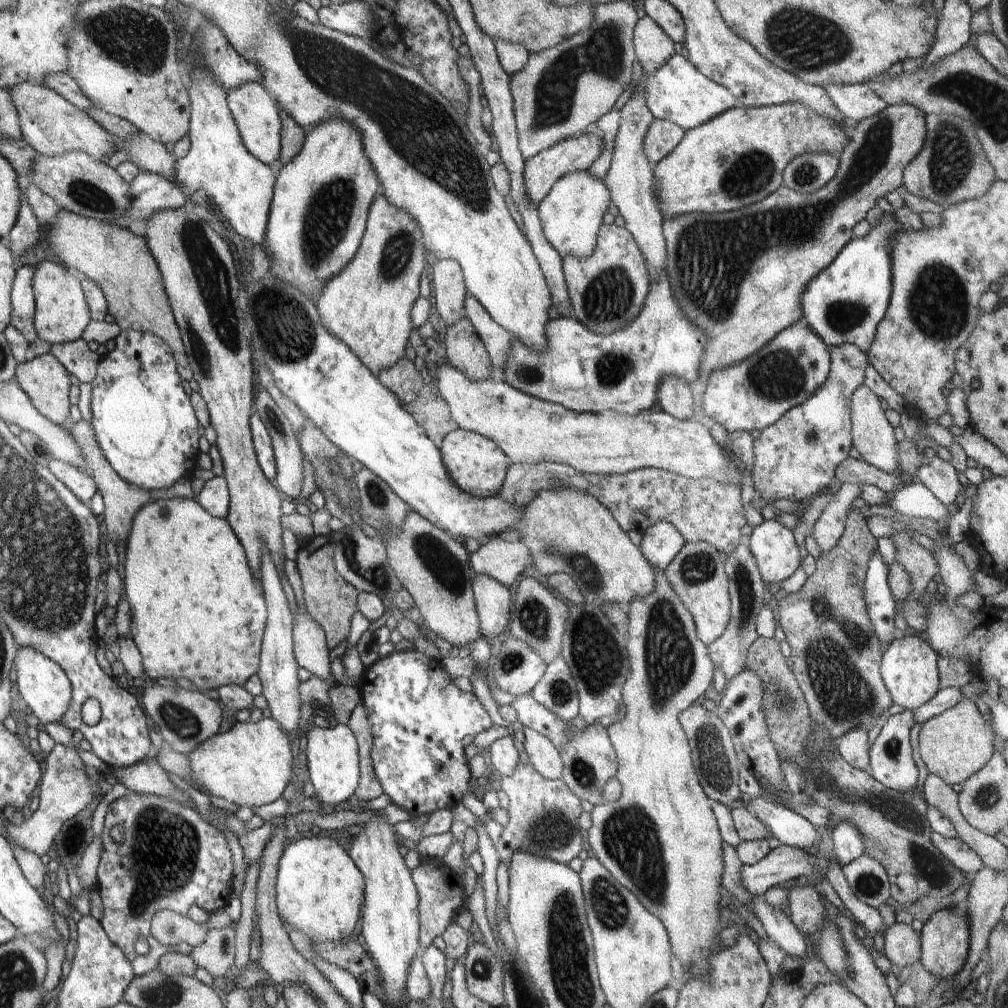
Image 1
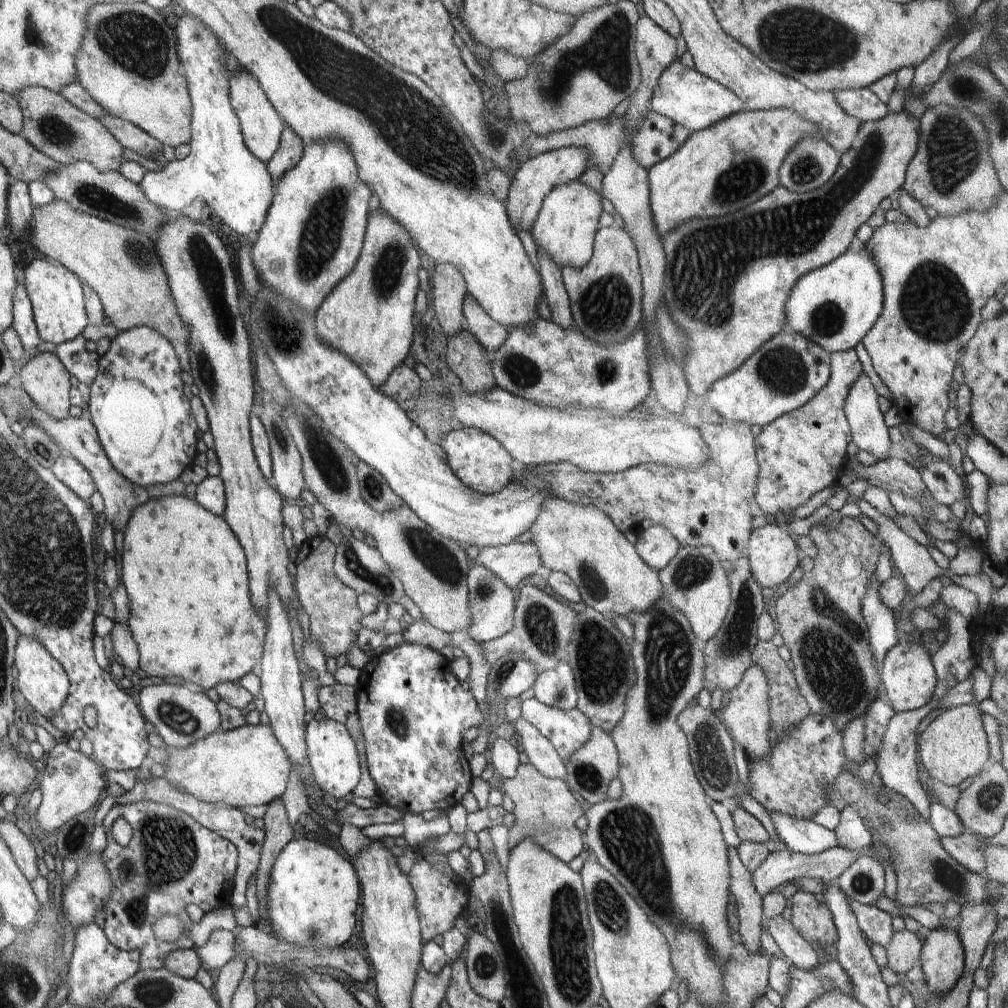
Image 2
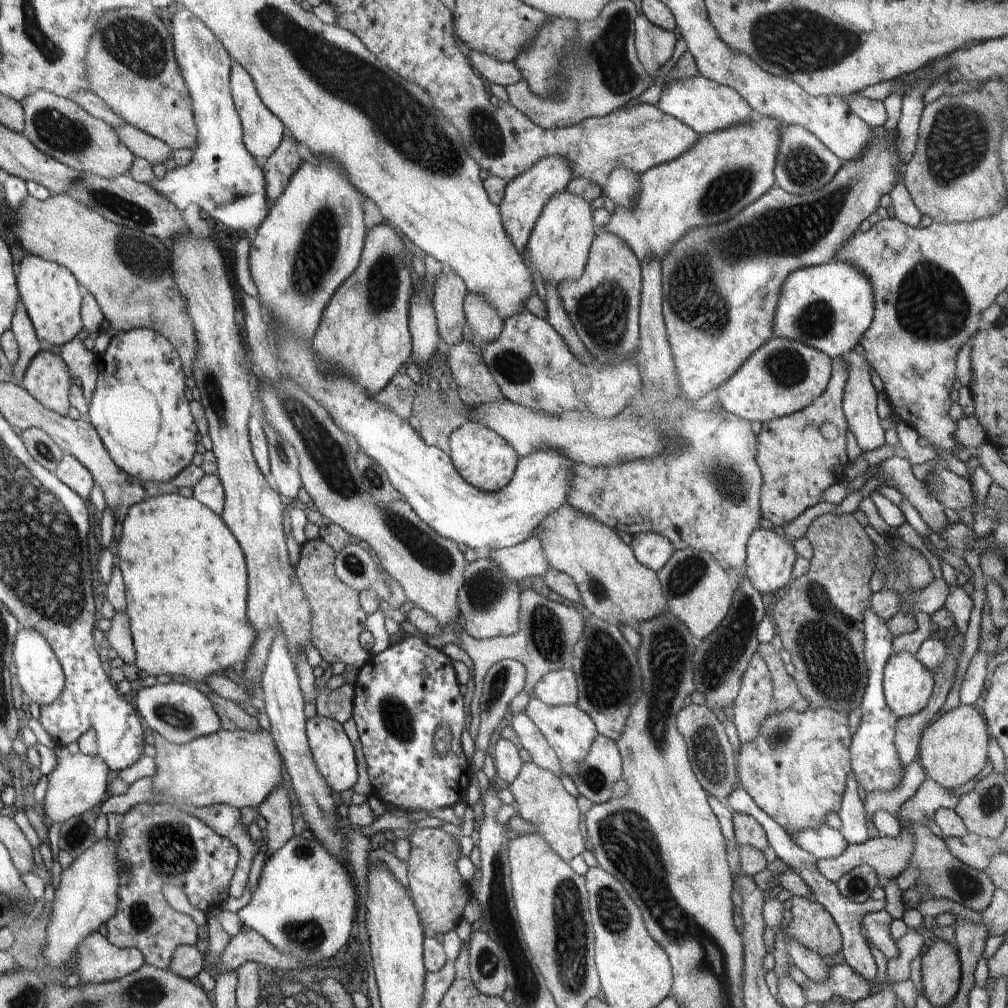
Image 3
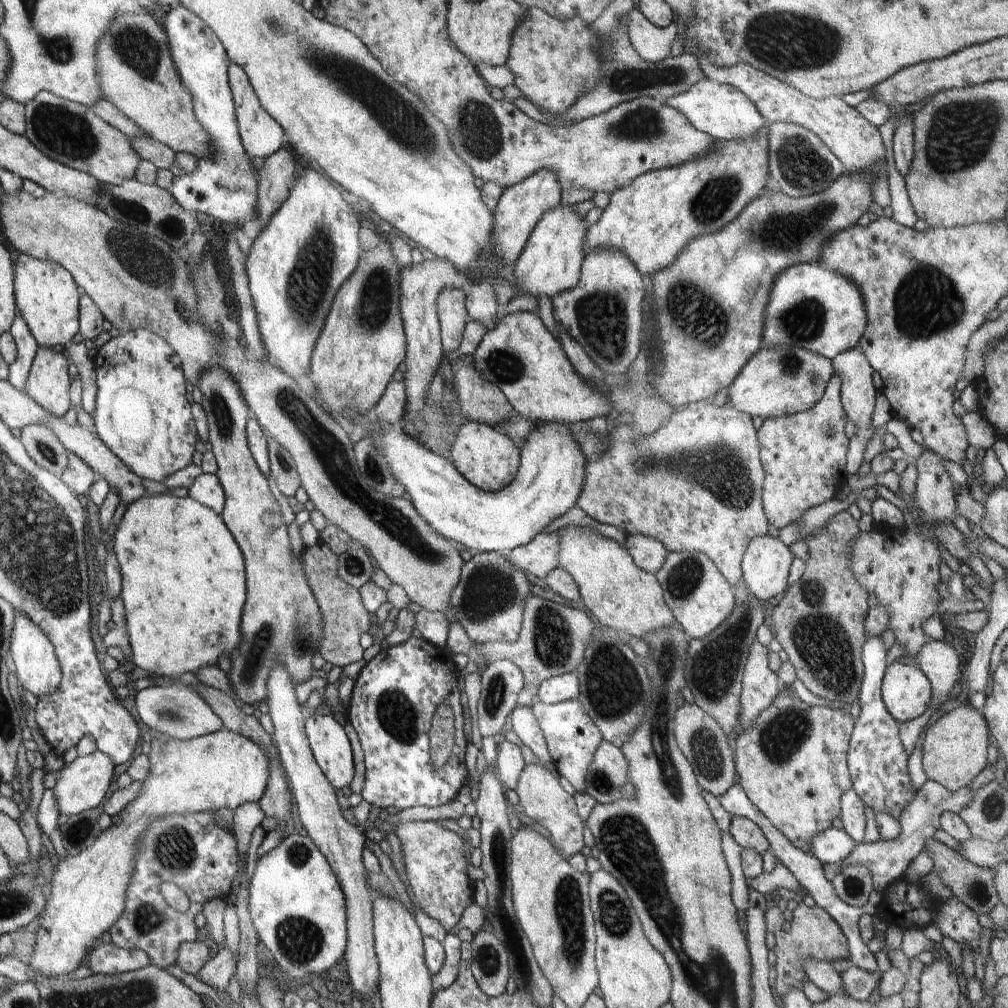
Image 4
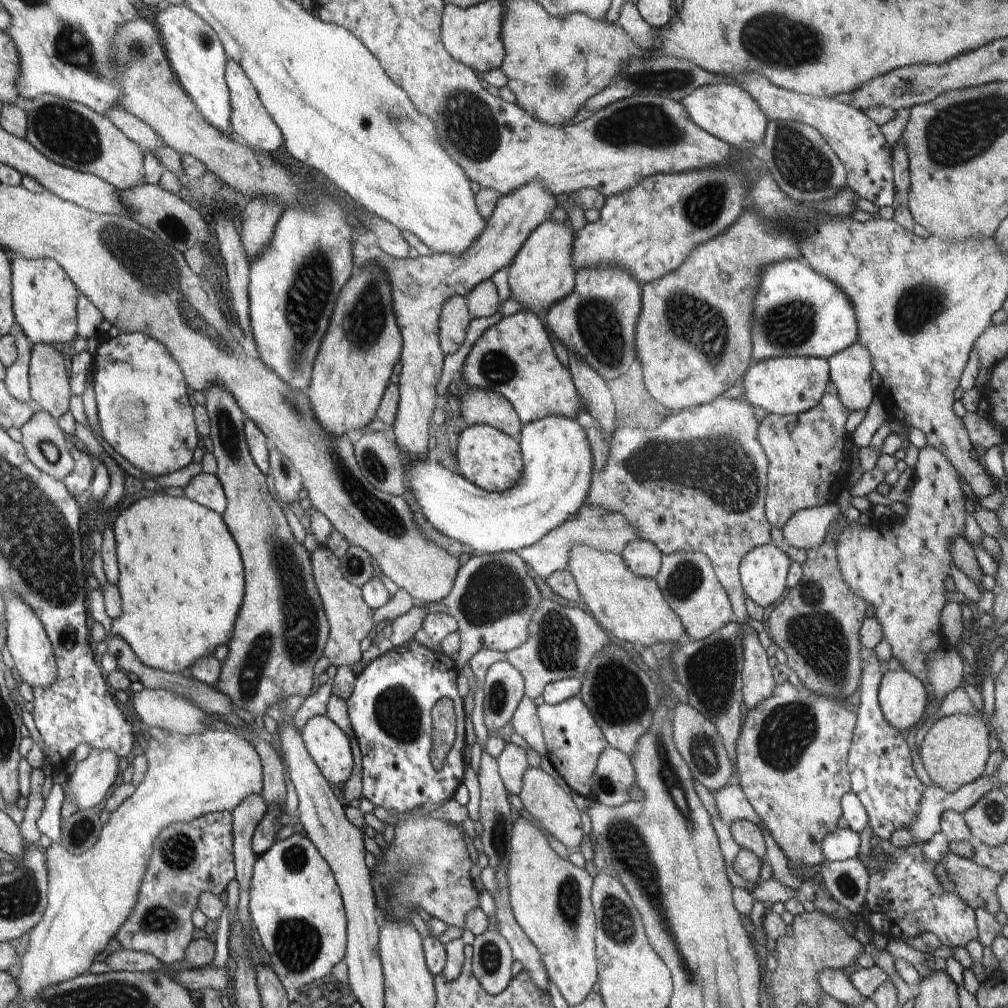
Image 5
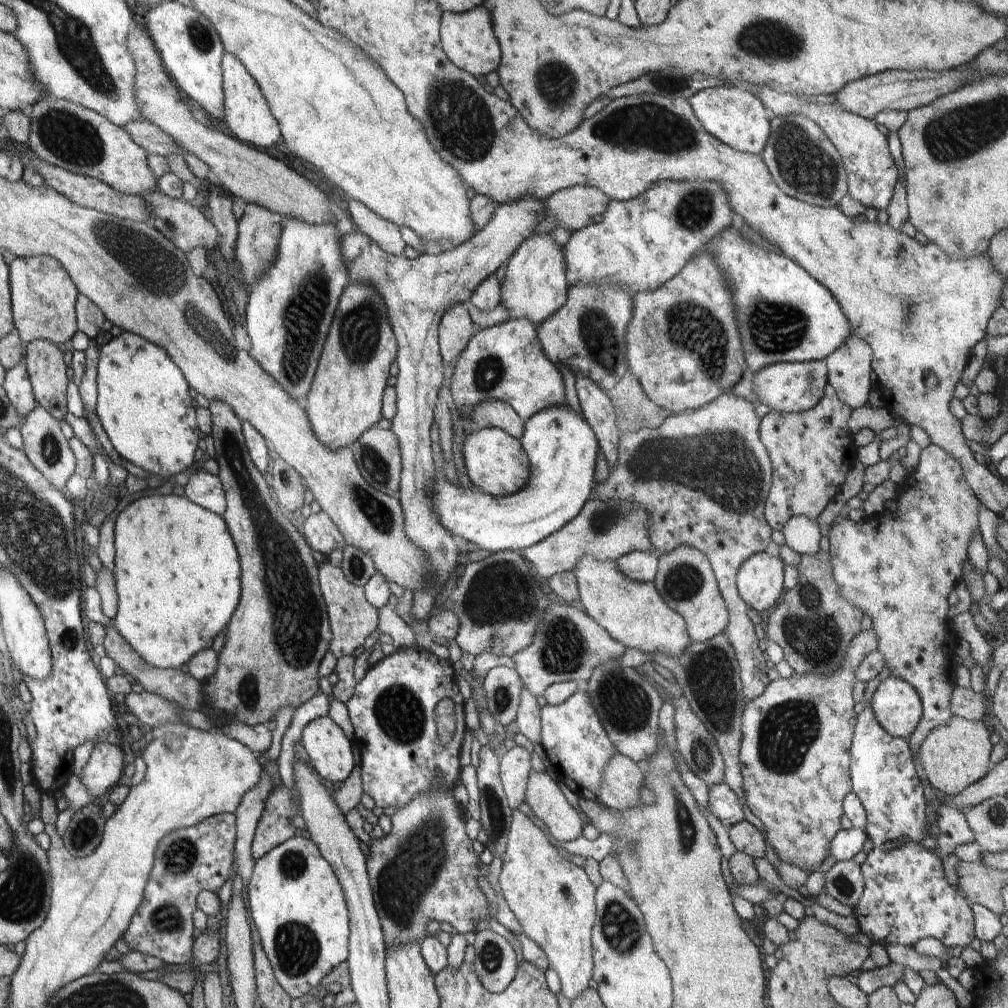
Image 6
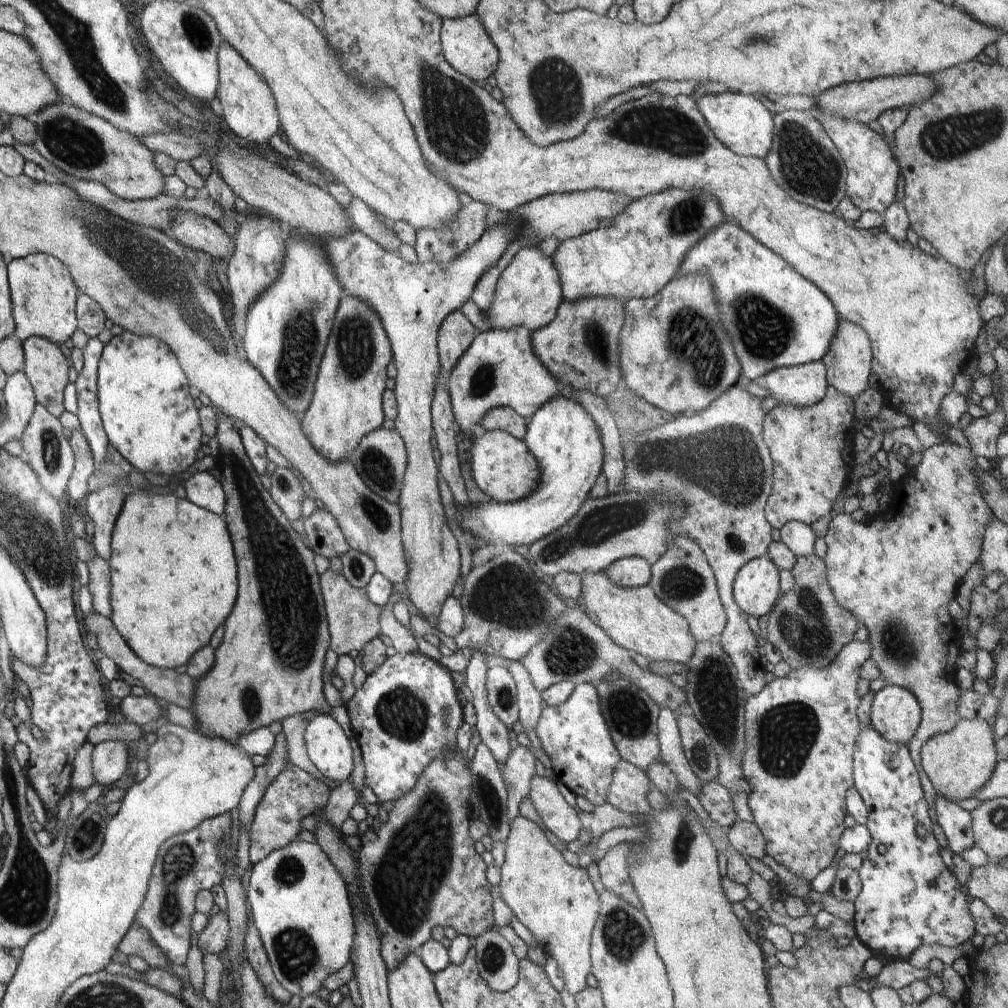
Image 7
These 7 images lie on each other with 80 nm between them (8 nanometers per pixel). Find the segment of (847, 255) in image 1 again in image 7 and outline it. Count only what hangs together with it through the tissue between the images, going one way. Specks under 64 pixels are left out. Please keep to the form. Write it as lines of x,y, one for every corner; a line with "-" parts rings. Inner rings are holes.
726,220
716,225
683,256
676,277
691,274
707,276
713,285
719,303
720,324
728,330
741,366
742,382
755,381
780,367
820,361
831,345
831,338
835,337
840,316
826,294
733,221

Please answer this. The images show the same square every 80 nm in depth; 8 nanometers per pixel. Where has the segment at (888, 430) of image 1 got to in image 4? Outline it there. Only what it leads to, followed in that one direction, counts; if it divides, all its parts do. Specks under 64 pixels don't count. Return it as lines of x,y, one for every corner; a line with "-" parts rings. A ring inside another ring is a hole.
854,348
843,353
837,354
831,360
833,366
833,374
841,380
841,403
844,412
850,420
856,422
856,433
849,440
848,452
846,452
846,472
849,475
858,473
861,464
864,462
863,453
868,444
869,438
872,438
875,428
870,428
870,418
874,410
875,396
877,391
873,385
871,374
873,368
870,366
866,355
860,348

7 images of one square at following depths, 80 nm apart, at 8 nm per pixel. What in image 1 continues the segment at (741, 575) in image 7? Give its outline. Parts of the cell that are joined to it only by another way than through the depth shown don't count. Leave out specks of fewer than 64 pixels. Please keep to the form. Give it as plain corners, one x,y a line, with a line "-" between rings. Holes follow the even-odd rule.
776,520
755,526
747,542
766,584
790,578
802,562
793,532

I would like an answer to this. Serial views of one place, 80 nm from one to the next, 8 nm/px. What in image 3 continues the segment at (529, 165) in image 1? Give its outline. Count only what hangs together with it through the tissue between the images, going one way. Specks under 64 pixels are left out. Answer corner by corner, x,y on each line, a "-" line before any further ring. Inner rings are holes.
551,156
540,159
530,170
507,182
502,202
499,204
500,216
505,232
520,254
524,252
532,229
546,203
553,196
564,193
571,179
572,172
567,160

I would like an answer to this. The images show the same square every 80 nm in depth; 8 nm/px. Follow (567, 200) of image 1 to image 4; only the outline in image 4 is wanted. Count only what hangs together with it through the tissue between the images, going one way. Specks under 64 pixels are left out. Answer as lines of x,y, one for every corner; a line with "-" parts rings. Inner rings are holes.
572,205
565,208
561,206
549,210
544,213
540,222
532,229
530,238
526,241
520,256
516,259
513,265
513,274
515,275
515,286
519,287
518,295
526,294
538,298
541,294
554,298
557,294
574,288
581,275
581,266
584,258
583,253
584,235
587,231
589,224
585,221
582,222
574,212

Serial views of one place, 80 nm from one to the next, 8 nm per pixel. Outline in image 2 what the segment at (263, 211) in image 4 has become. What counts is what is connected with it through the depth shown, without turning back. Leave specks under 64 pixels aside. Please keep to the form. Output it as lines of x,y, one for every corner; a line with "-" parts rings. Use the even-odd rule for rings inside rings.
287,125
282,131
278,150
265,164
274,187
286,171
293,169
298,164
303,155
303,147
302,139

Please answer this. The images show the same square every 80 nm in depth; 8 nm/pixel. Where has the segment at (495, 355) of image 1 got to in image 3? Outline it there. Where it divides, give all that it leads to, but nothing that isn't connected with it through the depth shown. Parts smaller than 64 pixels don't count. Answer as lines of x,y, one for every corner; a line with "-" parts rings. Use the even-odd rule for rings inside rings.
468,291
464,297
463,311
473,330
474,338
482,345
495,341
501,333
503,321
496,309
479,294

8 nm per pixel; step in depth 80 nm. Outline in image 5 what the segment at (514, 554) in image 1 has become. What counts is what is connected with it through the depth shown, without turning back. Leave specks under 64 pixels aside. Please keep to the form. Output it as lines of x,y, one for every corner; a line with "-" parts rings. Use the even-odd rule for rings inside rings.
582,505
575,517
563,522
557,529
545,534
536,544
517,549
516,554
530,566
538,576
548,578
552,573
564,570
569,565
569,552
574,545
586,545
593,549
621,555
627,544
638,539
628,519
620,513
609,513
592,505

